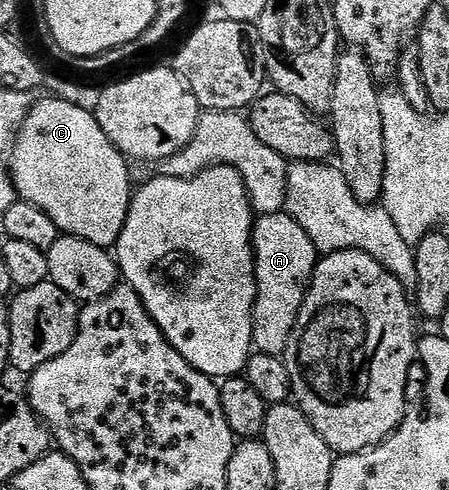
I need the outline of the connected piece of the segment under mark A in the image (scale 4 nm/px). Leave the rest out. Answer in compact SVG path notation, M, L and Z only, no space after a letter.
M285 211L281 213L262 214L262 216L256 220L255 227L251 231L251 244L255 250L255 306L253 307L253 315L251 316L251 343L260 353L273 355L274 357L283 357L284 354L286 354L289 339L293 335L293 327L297 323L297 315L303 306L305 283L310 282L311 272L315 270L315 263L319 260L321 254L313 247L313 239L309 239L309 235L305 235L305 227L301 227L301 223L297 223Z

